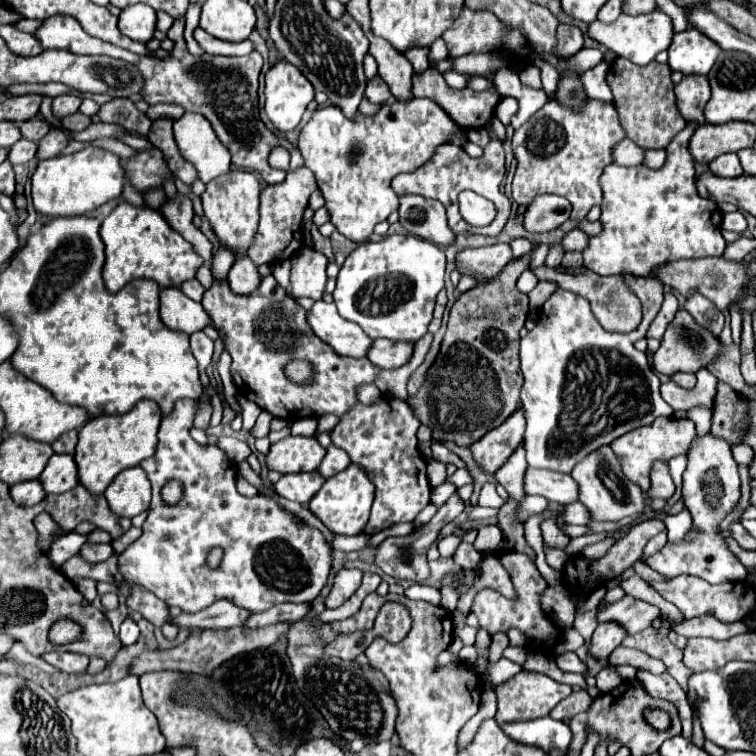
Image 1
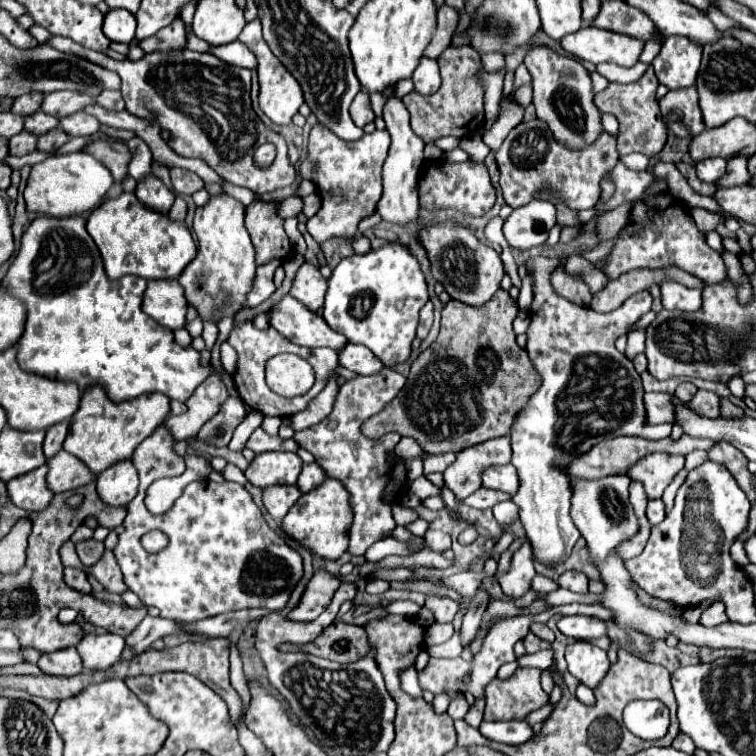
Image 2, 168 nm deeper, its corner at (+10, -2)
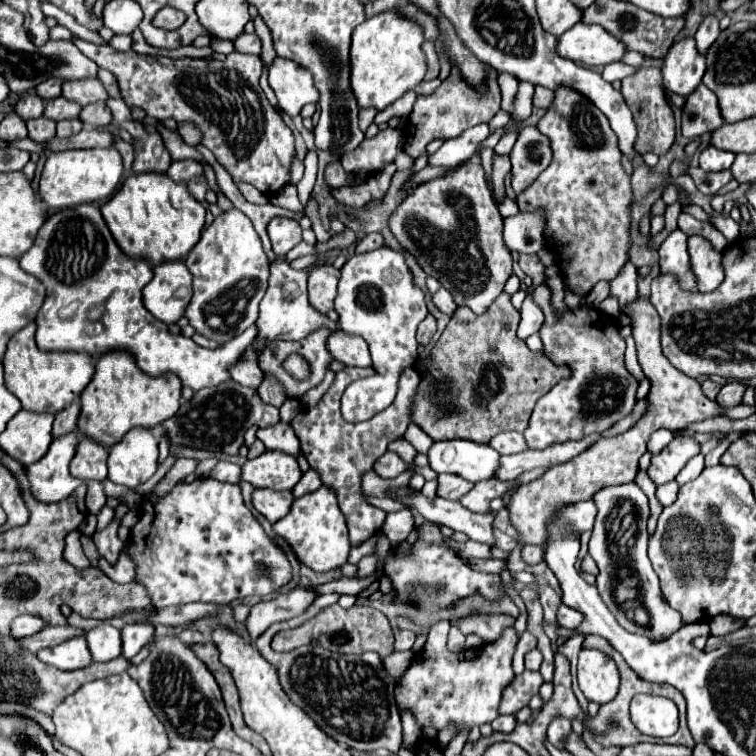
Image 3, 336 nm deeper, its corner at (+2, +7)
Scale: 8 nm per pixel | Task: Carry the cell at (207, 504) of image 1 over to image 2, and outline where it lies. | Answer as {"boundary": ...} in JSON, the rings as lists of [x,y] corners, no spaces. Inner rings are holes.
{"boundary":[[[159,424],[155,432],[147,436],[133,452],[131,462],[139,472],[141,486],[139,494],[127,506],[127,516],[123,522],[125,532],[119,536],[119,544],[113,550],[117,564],[121,566],[125,584],[141,598],[145,606],[157,606],[163,618],[171,618],[177,622],[197,622],[243,608],[267,608],[275,612],[283,610],[289,602],[291,592],[303,578],[303,558],[273,528],[269,528],[261,508],[255,506],[251,494],[241,484],[217,484],[213,480],[197,480],[185,488],[185,492],[181,494],[181,498],[177,498],[169,512],[155,516],[145,508],[145,490],[151,486],[153,480],[179,476],[185,472],[185,458],[177,454],[175,444],[177,440],[171,436],[165,424]],[[151,528],[161,528],[169,536],[169,546],[157,554],[149,554],[147,550],[143,550],[139,542],[139,538]]]}

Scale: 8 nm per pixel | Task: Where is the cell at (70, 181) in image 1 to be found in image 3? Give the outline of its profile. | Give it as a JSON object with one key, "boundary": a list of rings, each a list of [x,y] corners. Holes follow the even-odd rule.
{"boundary":[[[95,147],[95,149],[71,149],[49,153],[41,181],[39,195],[51,209],[75,207],[81,203],[99,203],[113,195],[123,175],[123,161],[115,147]]]}

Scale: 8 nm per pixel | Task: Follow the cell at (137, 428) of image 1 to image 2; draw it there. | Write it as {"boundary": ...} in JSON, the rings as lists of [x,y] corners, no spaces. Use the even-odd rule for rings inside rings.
{"boundary":[[[99,386],[83,392],[77,414],[71,418],[69,434],[65,438],[65,452],[79,458],[93,476],[101,474],[109,466],[129,460],[141,440],[145,440],[167,416],[169,398],[165,394],[143,394],[129,402],[111,402]]]}

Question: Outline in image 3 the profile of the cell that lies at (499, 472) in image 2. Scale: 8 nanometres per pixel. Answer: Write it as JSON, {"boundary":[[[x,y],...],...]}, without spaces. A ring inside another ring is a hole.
{"boundary":[[[459,439],[433,443],[427,457],[435,473],[453,473],[471,483],[491,479],[499,465],[499,453],[493,447]]]}

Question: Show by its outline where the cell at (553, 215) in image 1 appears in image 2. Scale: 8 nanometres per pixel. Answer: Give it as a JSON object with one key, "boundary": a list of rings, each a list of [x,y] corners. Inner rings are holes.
{"boundary":[[[531,200],[529,204],[513,210],[513,214],[503,224],[503,234],[509,246],[527,250],[533,246],[541,246],[549,230],[557,224],[557,208],[553,202]]]}

